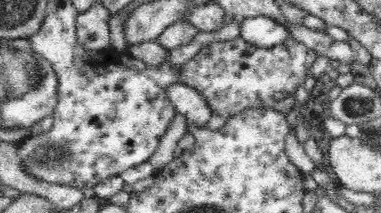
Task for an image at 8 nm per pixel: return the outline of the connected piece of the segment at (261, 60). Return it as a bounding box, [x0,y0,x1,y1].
[179,36,317,120]

